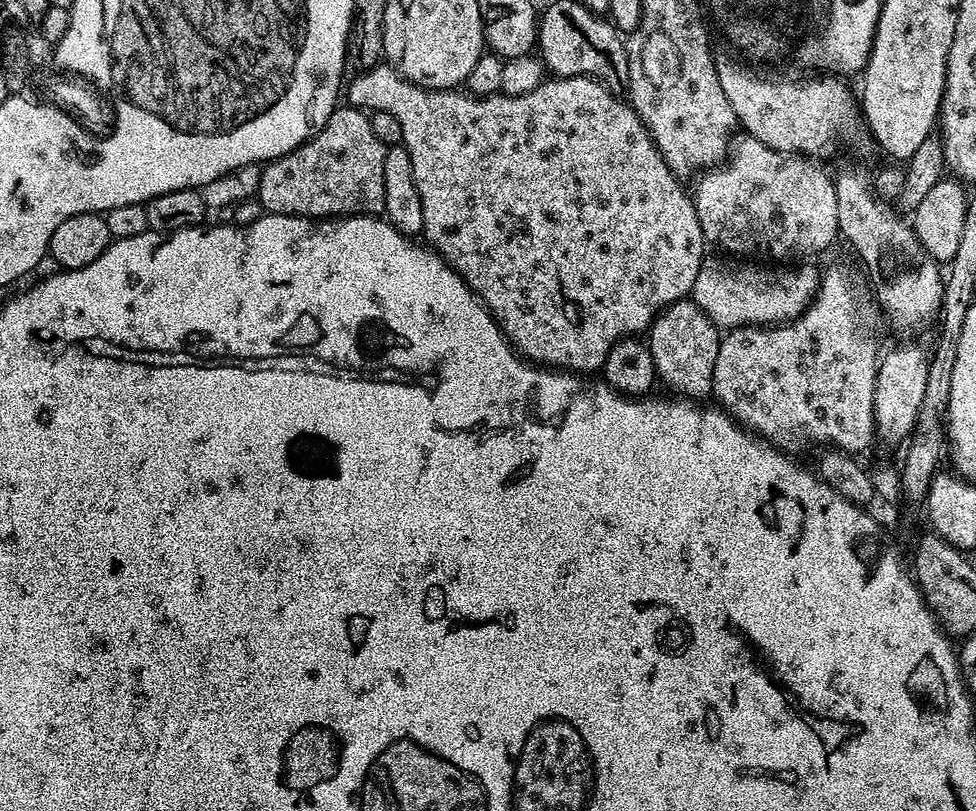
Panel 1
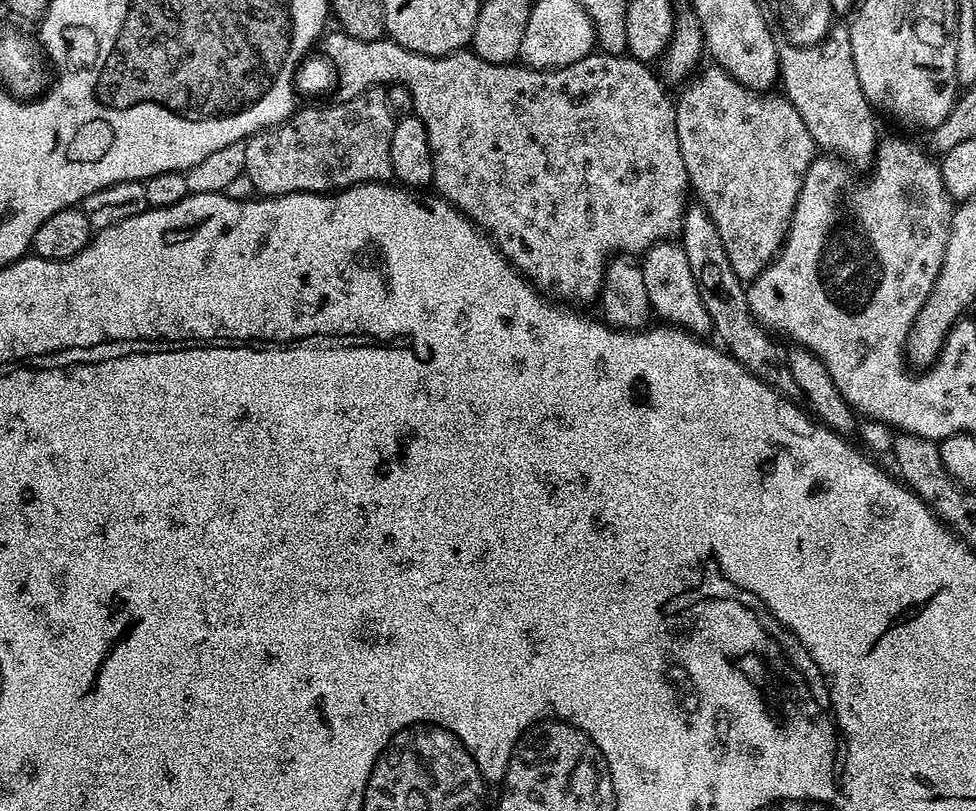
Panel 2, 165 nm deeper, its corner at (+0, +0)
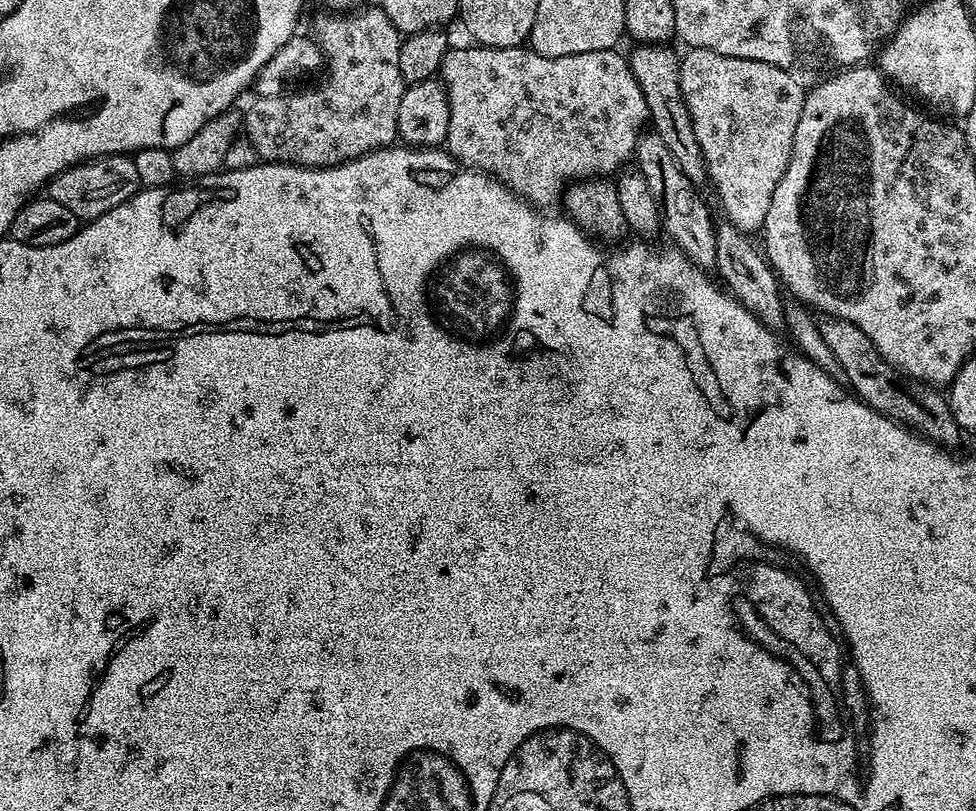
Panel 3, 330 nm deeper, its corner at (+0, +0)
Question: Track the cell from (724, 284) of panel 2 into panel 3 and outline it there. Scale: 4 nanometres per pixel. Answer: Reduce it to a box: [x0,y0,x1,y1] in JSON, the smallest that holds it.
[634,130,717,270]

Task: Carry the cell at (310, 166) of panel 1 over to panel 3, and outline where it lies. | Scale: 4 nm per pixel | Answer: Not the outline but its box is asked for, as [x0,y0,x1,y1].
[243,7,405,168]

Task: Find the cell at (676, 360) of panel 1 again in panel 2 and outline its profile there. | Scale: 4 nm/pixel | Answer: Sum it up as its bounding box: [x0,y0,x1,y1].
[640,240,713,336]

